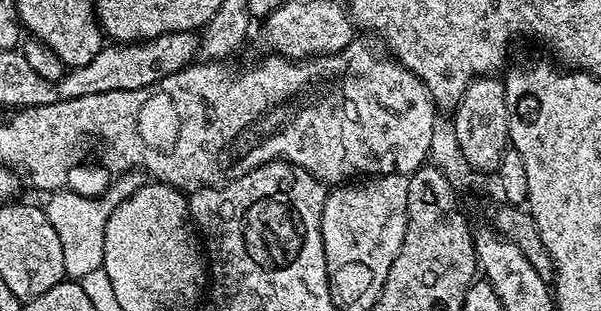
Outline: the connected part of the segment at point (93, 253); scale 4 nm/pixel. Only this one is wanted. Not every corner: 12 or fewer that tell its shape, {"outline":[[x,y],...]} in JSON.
{"outline":[[118,175],[98,196],[70,188],[45,202],[65,255],[82,280],[103,268],[105,226],[144,185]]}

